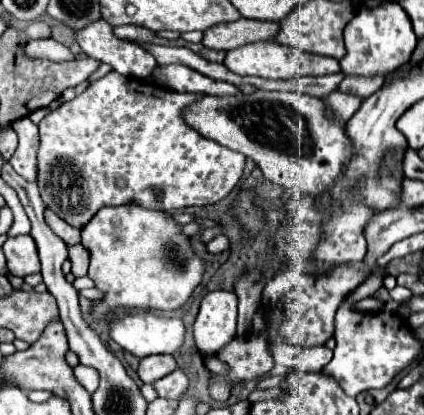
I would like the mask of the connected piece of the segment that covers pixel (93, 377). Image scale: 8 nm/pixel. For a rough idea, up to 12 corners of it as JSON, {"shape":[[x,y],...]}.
{"shape":[[77,365],[77,381],[93,393],[99,385],[99,373],[93,367]]}

